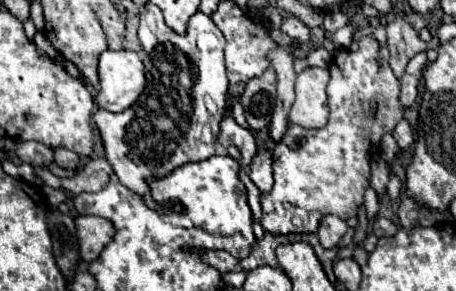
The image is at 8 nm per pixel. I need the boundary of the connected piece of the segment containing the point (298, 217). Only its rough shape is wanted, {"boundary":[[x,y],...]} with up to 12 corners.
{"boundary":[[373,35],[329,65],[329,121],[273,149],[263,227],[315,233],[363,205],[403,119]]}

